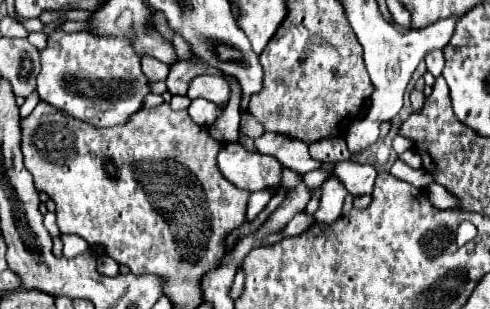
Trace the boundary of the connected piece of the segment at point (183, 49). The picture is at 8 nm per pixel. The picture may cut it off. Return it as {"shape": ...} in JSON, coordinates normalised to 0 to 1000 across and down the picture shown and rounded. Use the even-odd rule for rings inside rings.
{"shape":[[[357,110],[351,123],[351,139],[355,146],[363,194],[378,197],[390,188],[388,155],[376,126],[365,113]]]}

